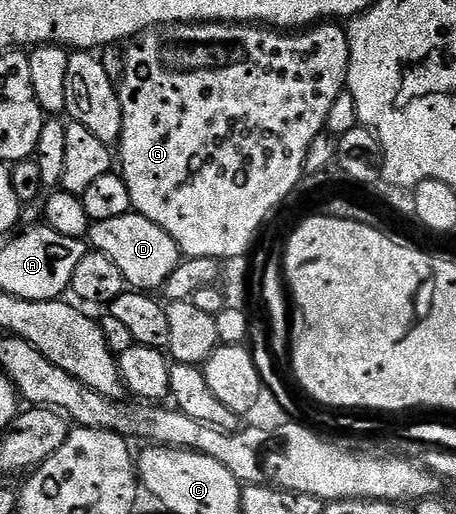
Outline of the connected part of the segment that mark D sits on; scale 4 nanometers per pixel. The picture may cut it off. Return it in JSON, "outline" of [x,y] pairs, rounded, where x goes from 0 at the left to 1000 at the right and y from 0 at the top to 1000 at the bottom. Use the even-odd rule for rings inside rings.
{"outline":[[[296,409],[259,424],[208,430],[193,446],[189,467],[208,488],[246,504],[250,518],[268,525],[274,554],[298,564],[357,562],[386,519],[399,512],[399,492],[382,463],[373,463],[355,440],[329,432],[329,424]]]}

